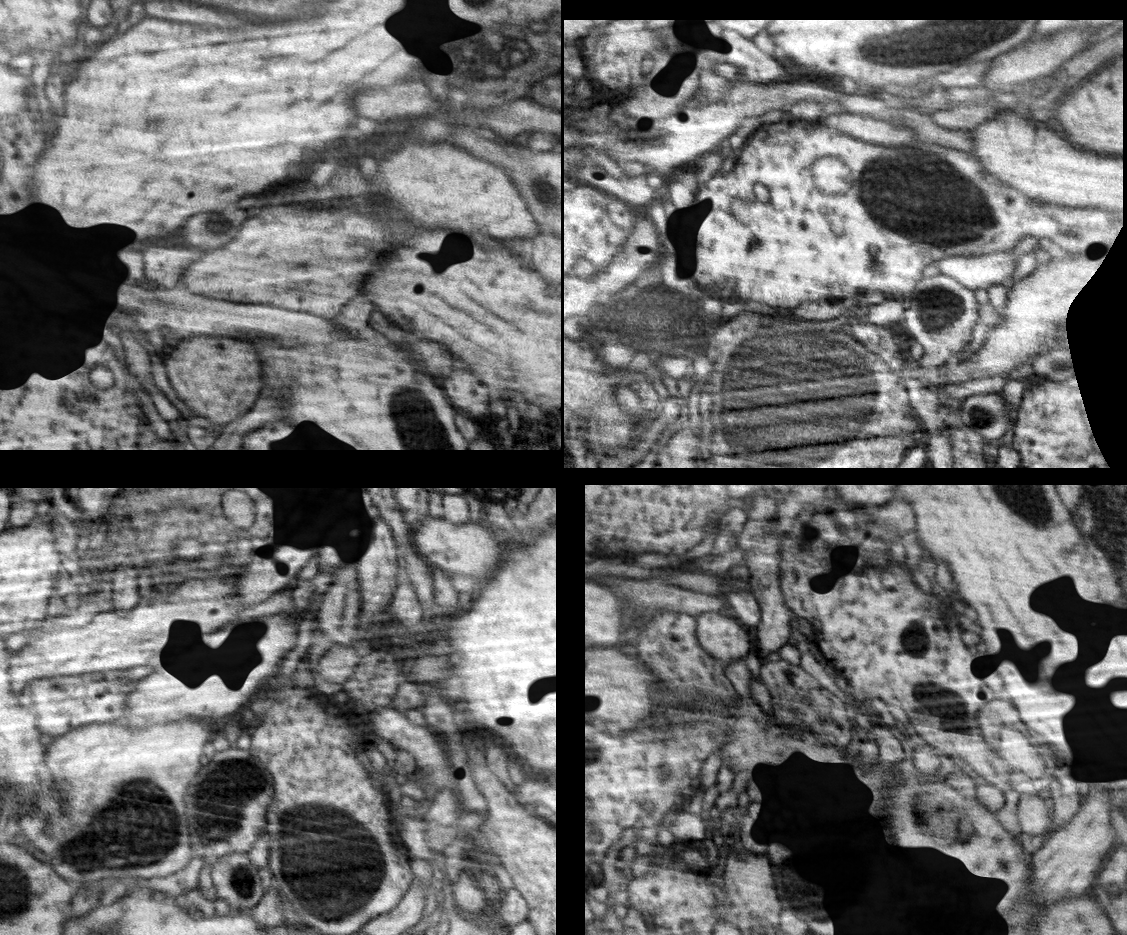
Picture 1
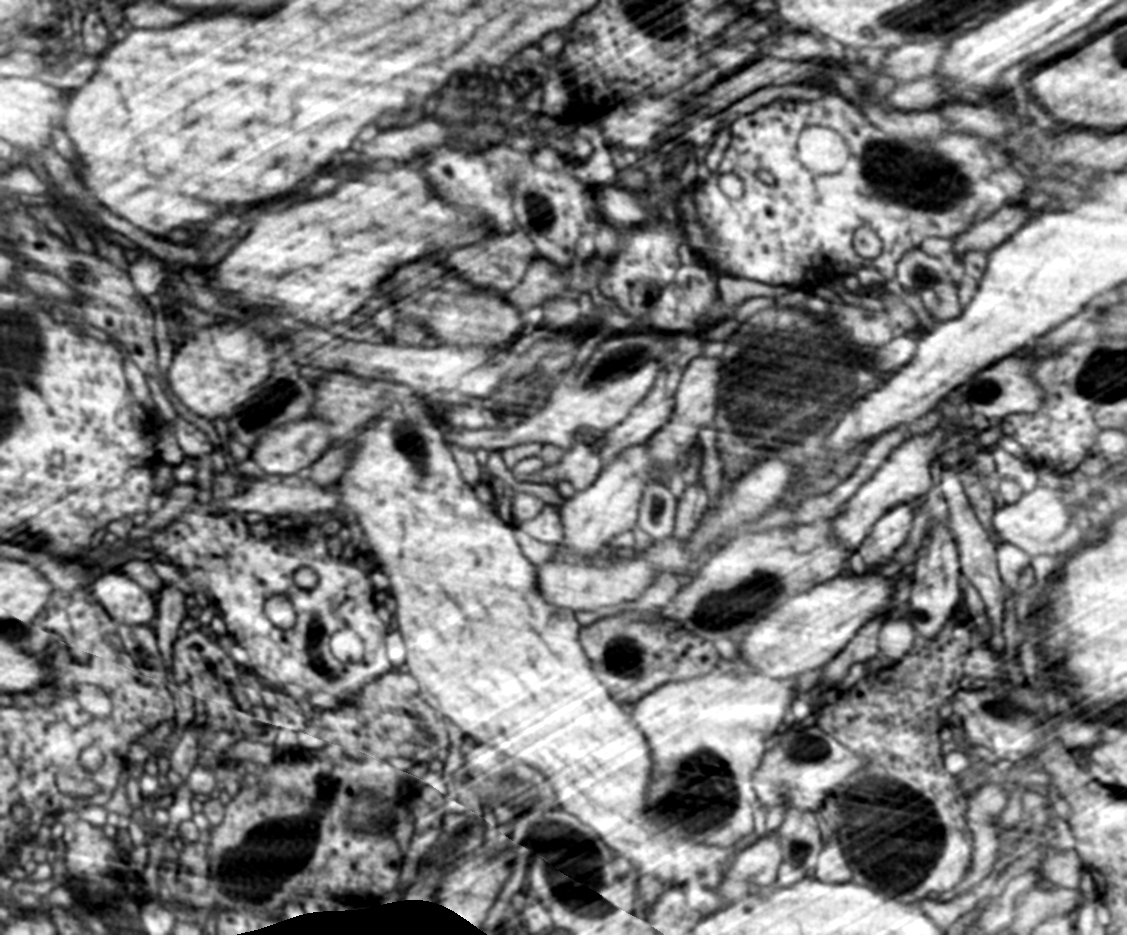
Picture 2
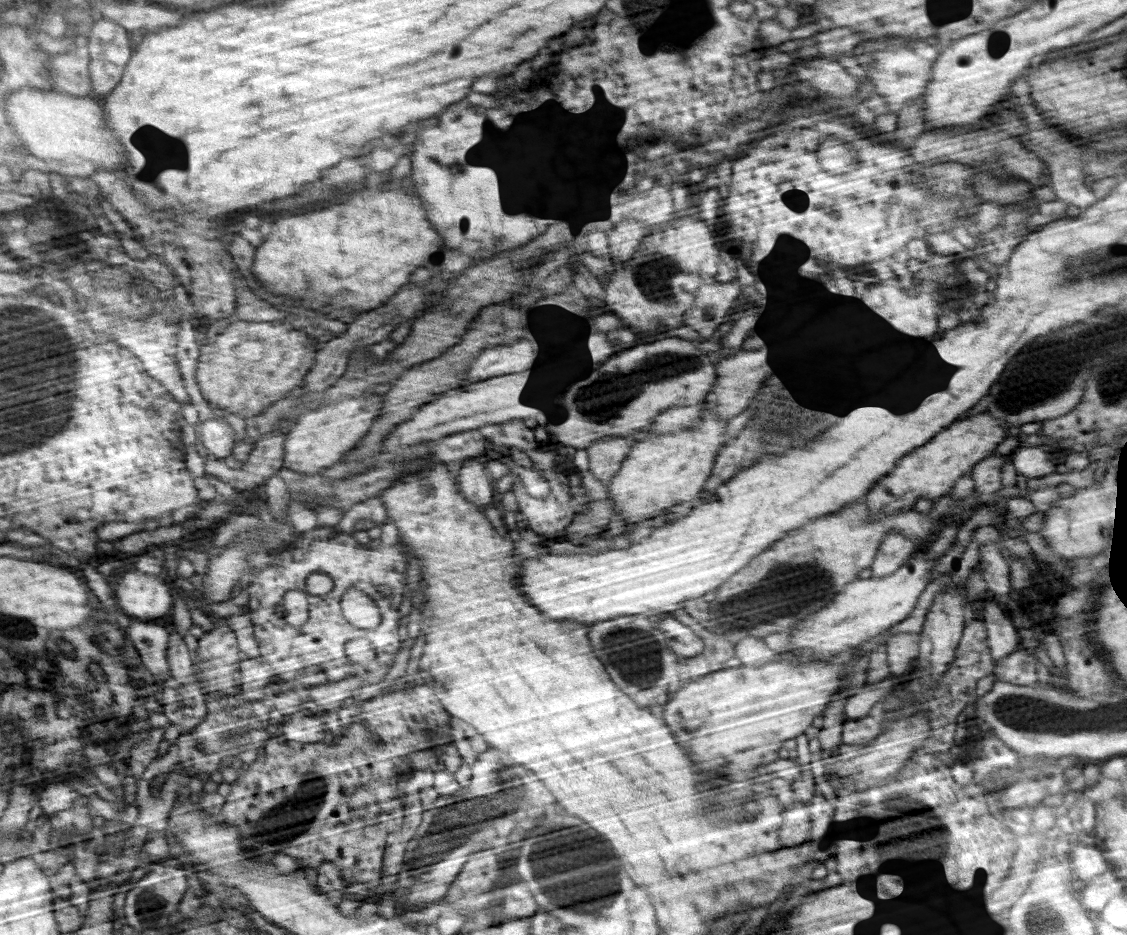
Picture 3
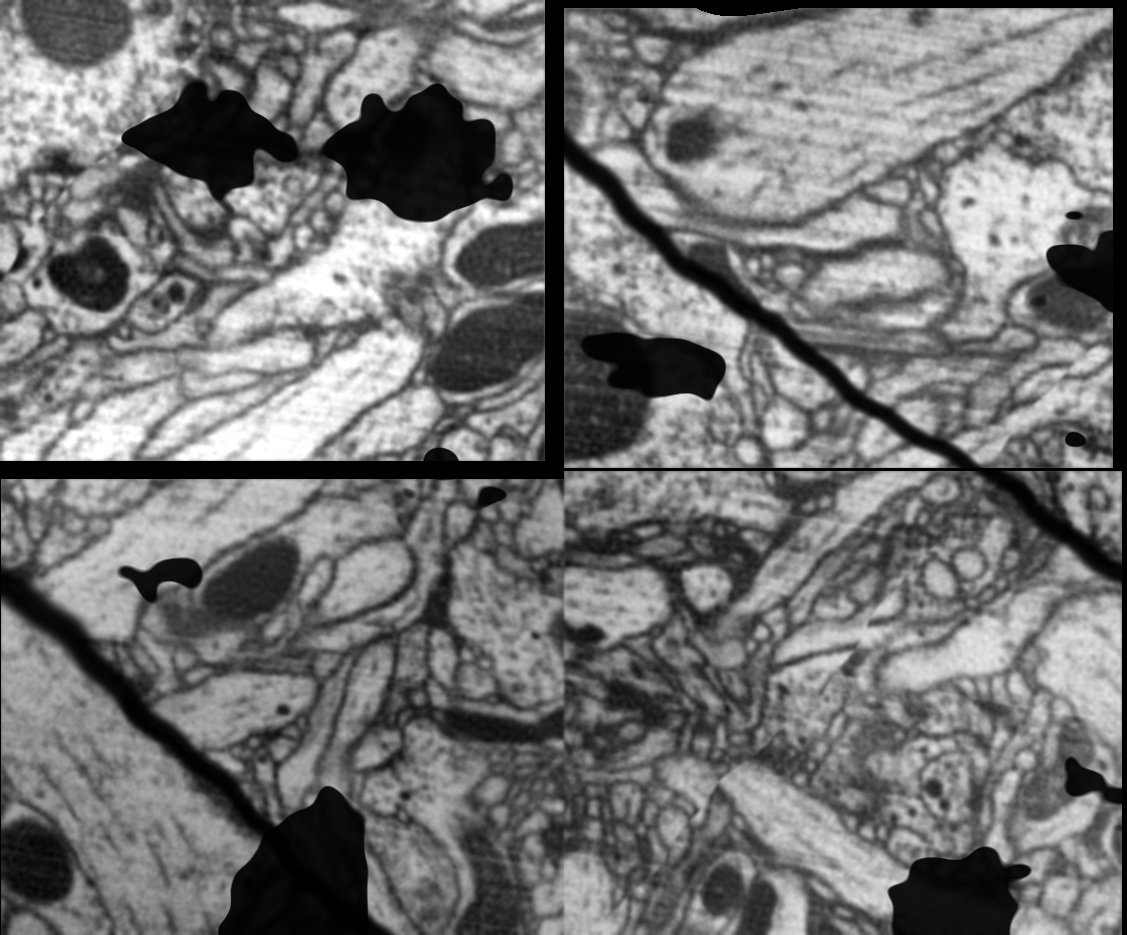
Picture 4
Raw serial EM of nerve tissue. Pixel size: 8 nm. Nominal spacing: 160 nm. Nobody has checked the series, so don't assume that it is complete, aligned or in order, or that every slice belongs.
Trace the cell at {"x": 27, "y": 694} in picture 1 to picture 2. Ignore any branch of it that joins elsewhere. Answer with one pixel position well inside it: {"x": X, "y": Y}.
{"x": 632, "y": 655}

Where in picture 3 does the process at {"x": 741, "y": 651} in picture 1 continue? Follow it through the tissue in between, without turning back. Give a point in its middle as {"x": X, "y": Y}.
{"x": 140, "y": 596}

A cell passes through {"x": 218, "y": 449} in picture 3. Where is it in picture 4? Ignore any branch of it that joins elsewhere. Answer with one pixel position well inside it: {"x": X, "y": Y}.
{"x": 784, "y": 426}

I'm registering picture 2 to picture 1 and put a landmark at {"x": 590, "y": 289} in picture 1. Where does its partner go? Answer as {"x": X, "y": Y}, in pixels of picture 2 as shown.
{"x": 581, "y": 264}

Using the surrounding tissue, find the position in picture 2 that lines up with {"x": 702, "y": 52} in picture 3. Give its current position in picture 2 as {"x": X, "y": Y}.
{"x": 689, "y": 46}

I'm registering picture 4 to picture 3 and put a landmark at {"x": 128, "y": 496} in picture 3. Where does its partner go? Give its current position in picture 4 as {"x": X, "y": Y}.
{"x": 687, "y": 497}

